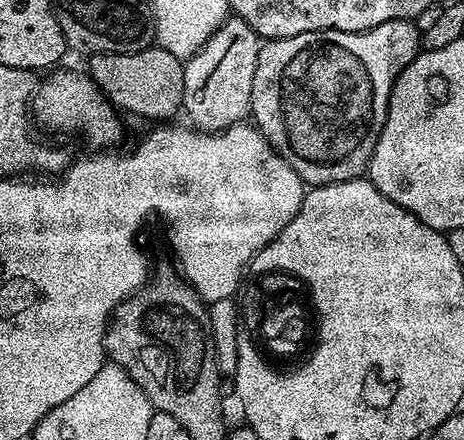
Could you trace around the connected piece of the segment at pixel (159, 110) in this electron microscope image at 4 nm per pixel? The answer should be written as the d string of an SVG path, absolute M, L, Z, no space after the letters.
M150 47L130 53L95 53L88 58L88 76L100 89L106 101L118 110L126 109L137 117L150 117L153 123L173 119L183 105L182 58L171 55L171 51Z

